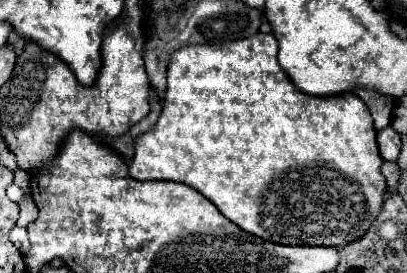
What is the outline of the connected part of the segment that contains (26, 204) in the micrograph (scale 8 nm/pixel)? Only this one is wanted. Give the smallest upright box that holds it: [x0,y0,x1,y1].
[18,193,38,227]

